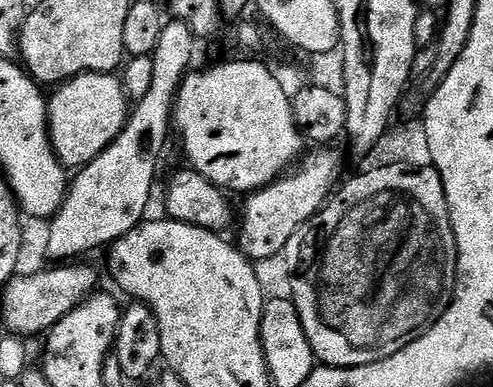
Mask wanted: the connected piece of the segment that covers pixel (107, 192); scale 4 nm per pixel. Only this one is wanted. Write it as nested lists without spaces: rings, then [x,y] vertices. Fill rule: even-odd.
[[[168,21],[161,26],[158,45],[152,50],[150,58],[153,61],[153,81],[150,89],[141,99],[135,100],[131,108],[128,124],[122,133],[94,161],[75,172],[76,180],[69,182],[66,187],[64,203],[53,215],[56,227],[52,227],[52,256],[58,261],[72,261],[75,255],[84,255],[87,251],[96,251],[99,247],[107,248],[116,243],[126,233],[145,222],[148,202],[152,199],[152,186],[156,183],[156,170],[160,167],[160,154],[168,143],[168,131],[173,130],[172,108],[176,105],[176,95],[184,76],[189,74],[193,66],[192,58],[196,55],[198,40],[196,34],[184,23]]]

